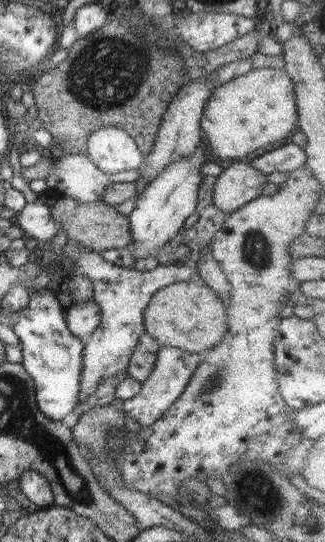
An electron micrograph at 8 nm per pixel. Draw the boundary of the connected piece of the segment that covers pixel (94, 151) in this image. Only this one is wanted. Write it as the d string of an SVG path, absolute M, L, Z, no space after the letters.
M111 126L92 132L87 148L88 159L107 175L138 170L146 157L126 130Z

